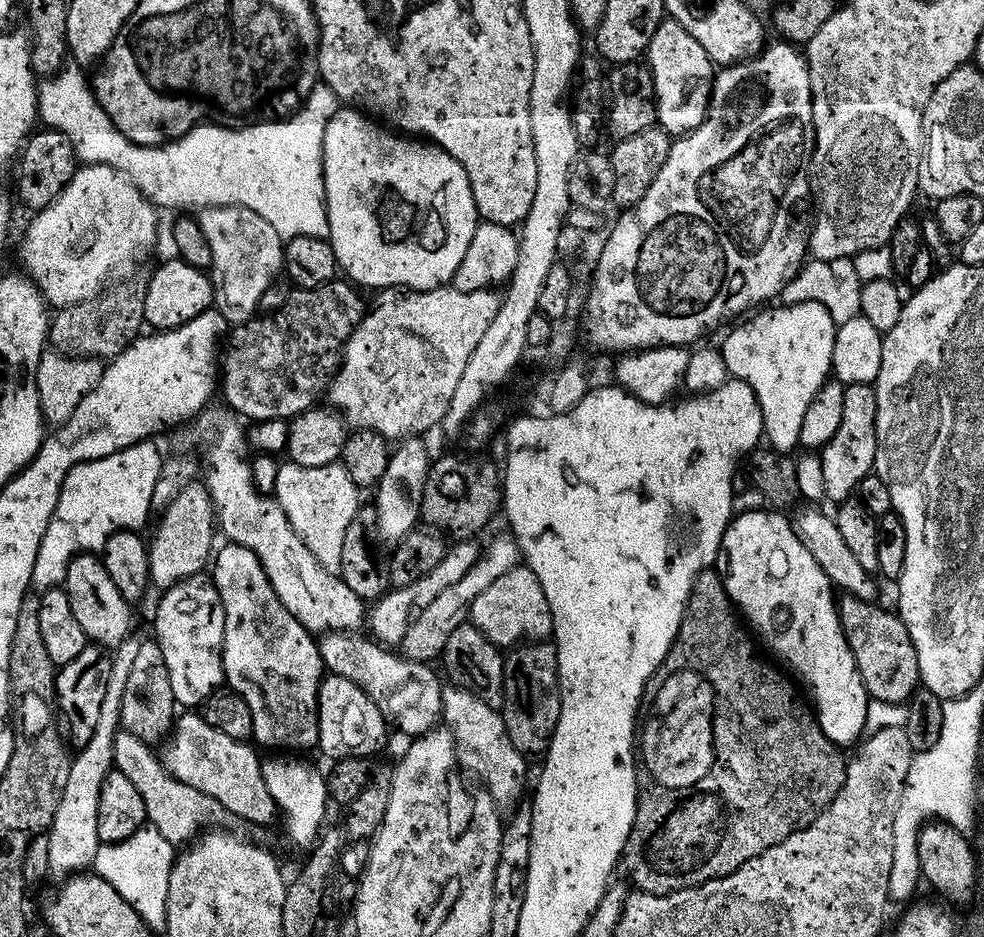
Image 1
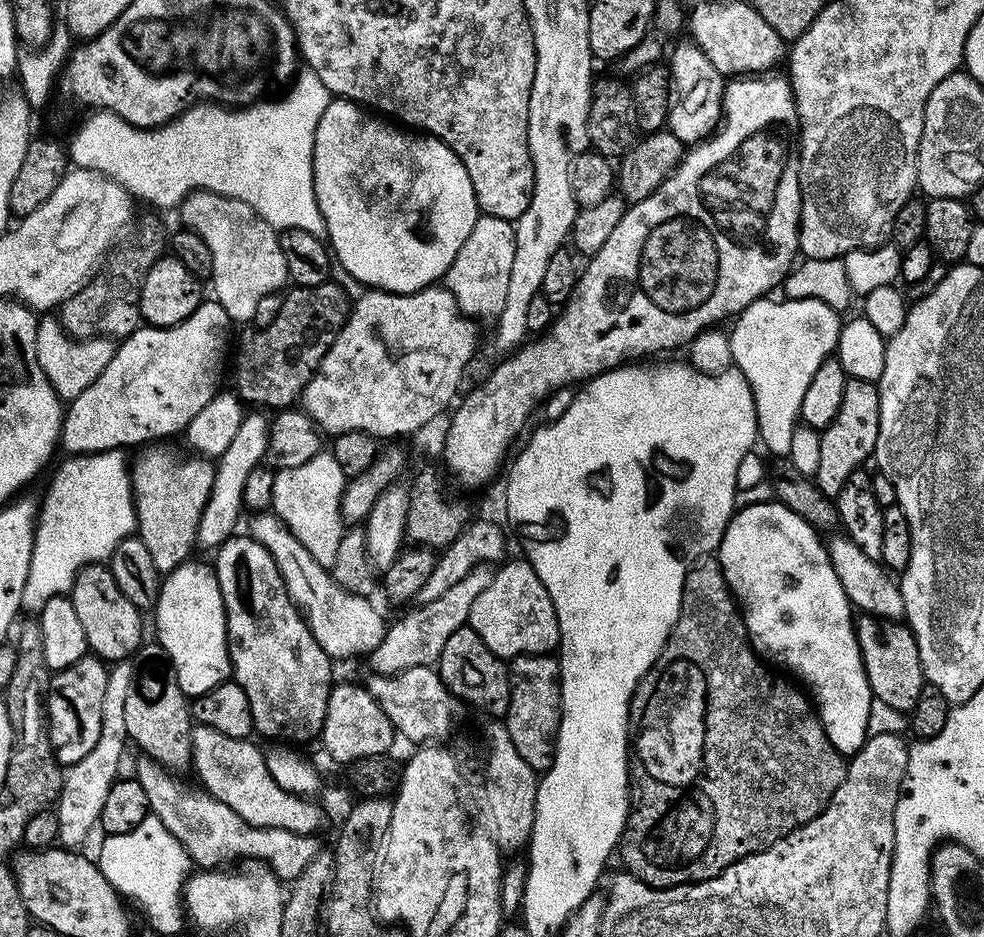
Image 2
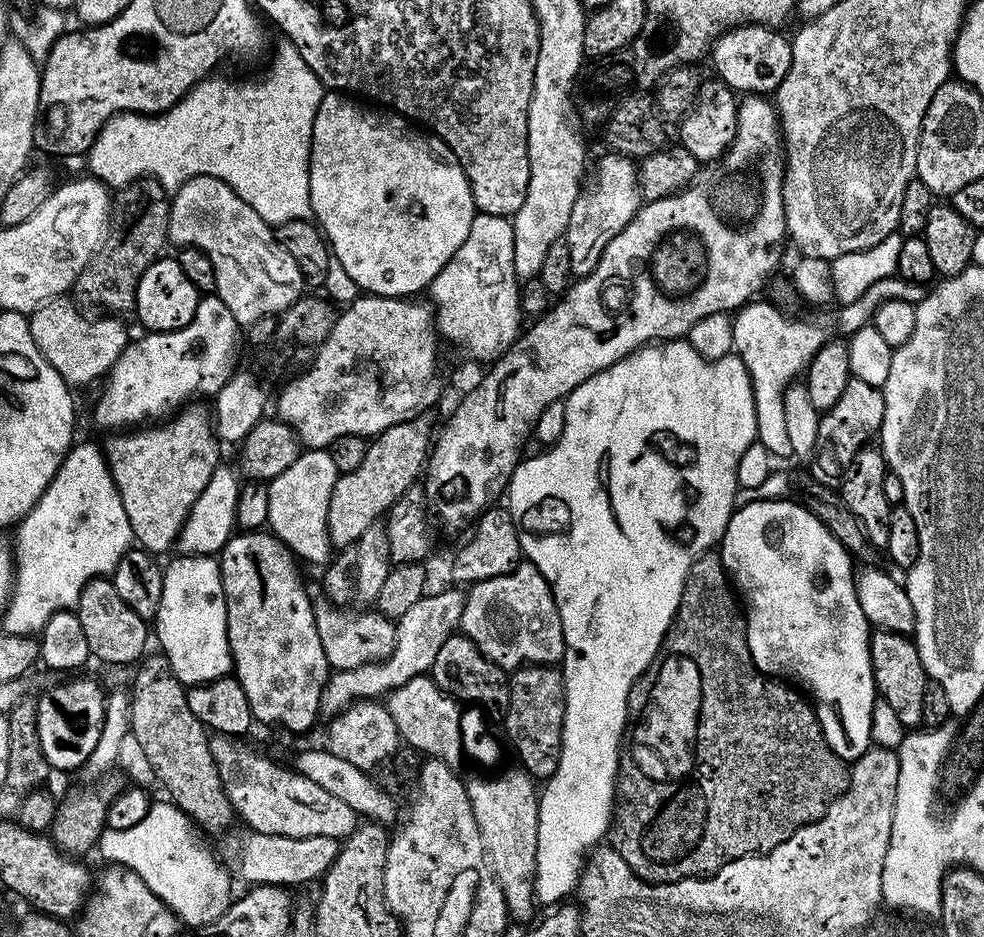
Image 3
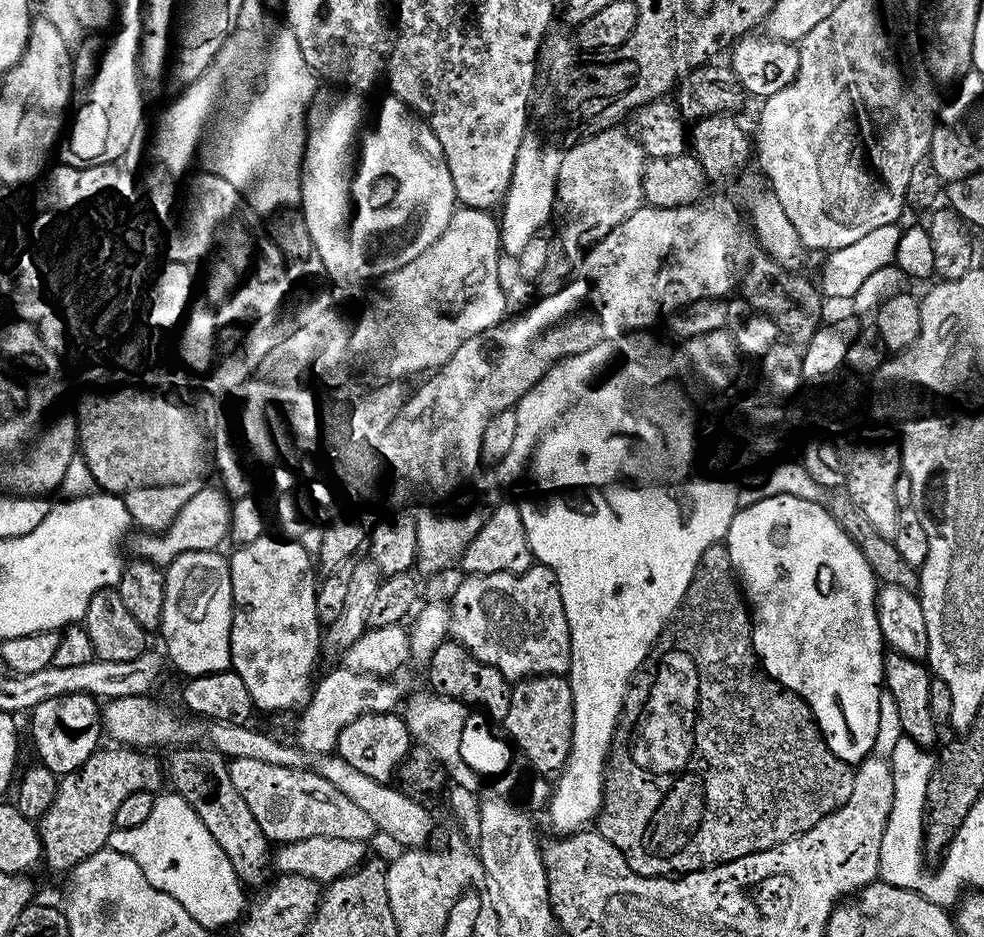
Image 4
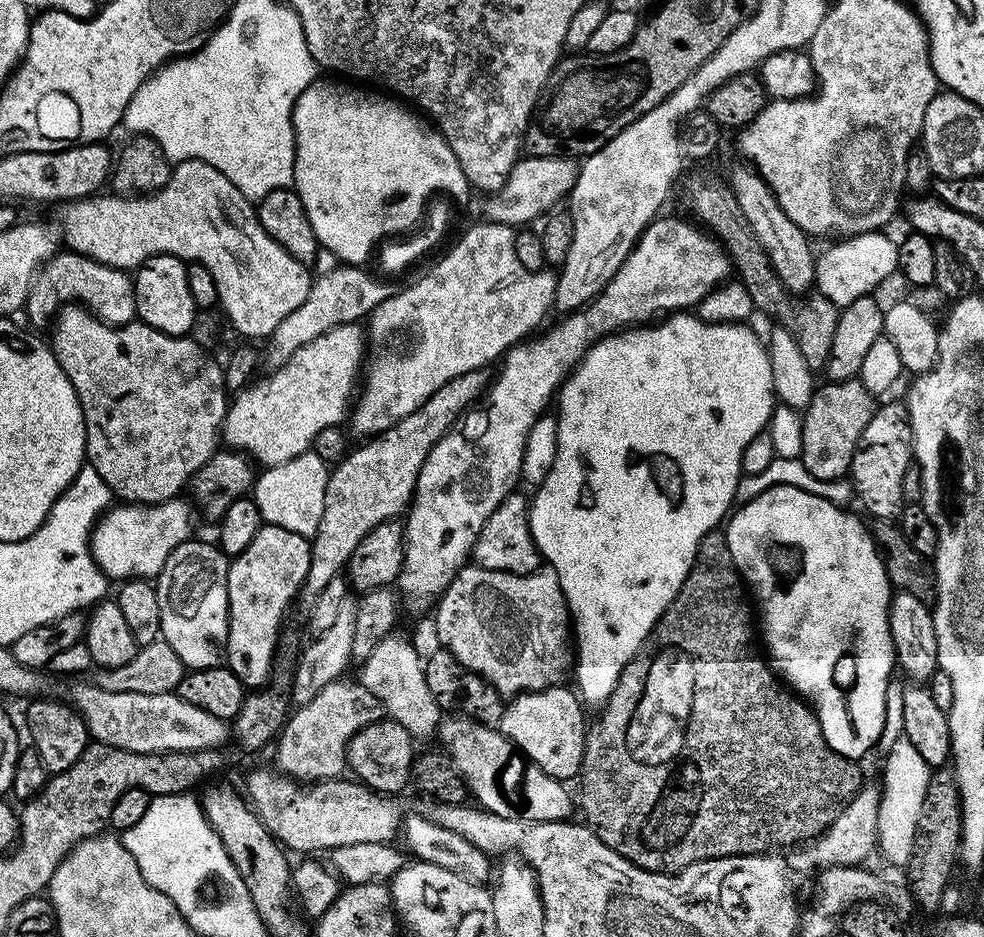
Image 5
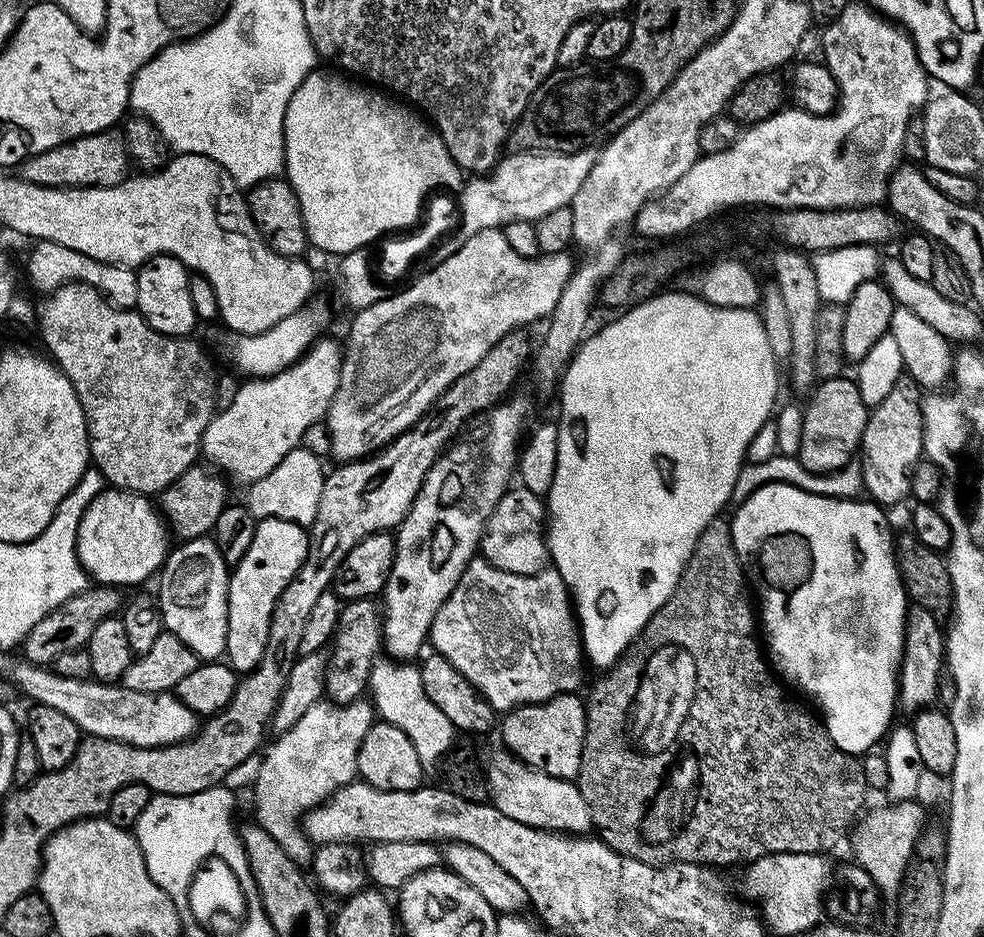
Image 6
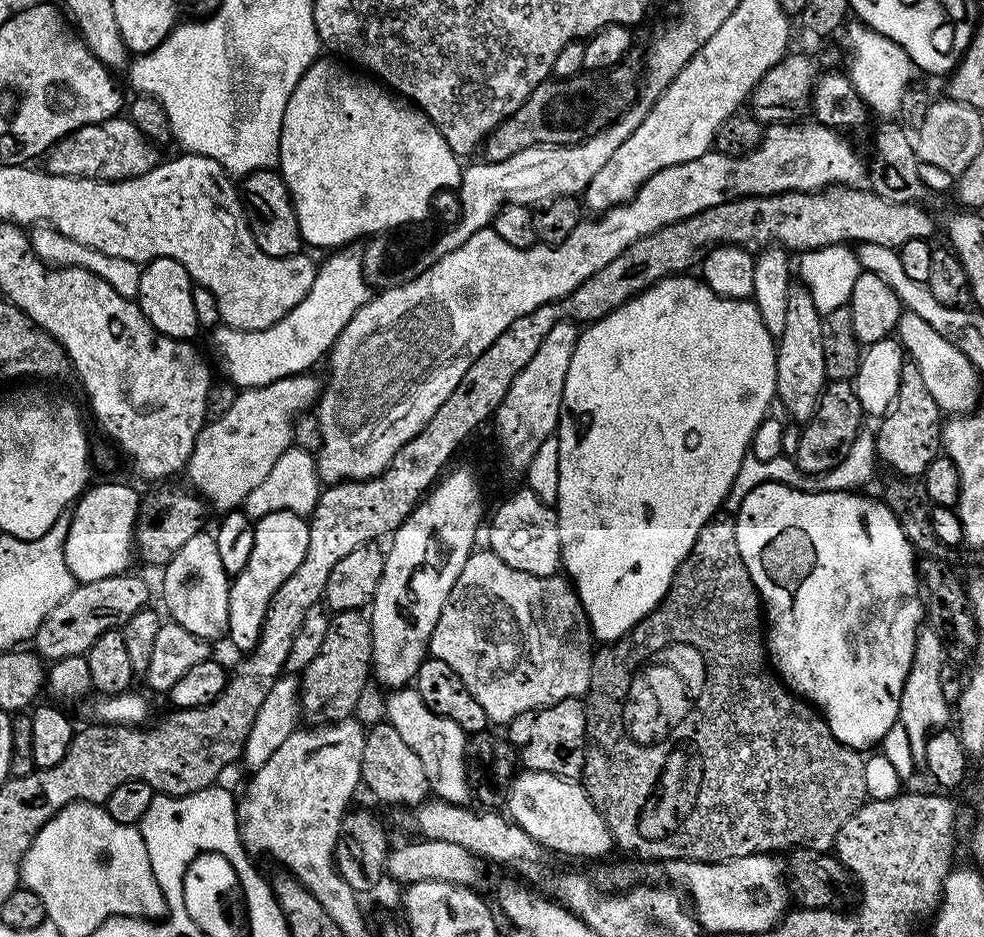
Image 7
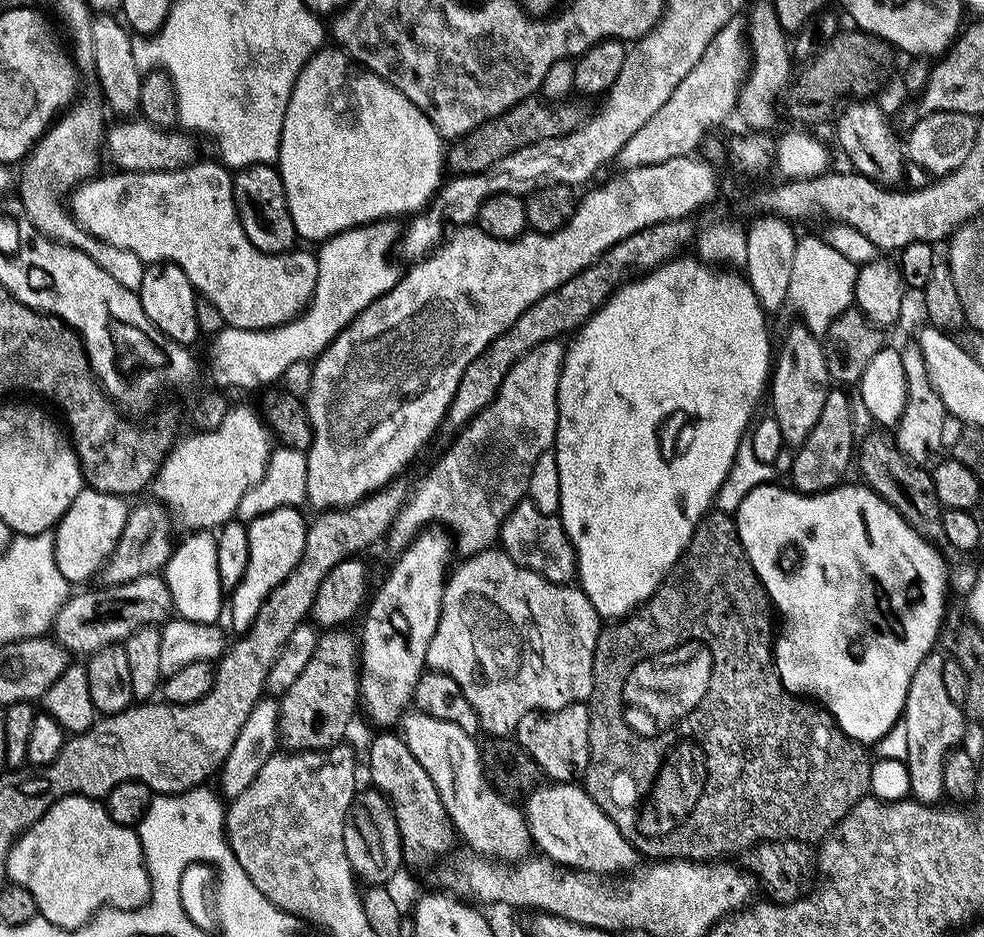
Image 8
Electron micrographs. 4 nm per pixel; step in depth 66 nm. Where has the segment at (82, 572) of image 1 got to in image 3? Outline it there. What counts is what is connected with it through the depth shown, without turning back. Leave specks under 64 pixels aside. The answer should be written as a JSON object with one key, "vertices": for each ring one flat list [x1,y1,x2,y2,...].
{"vertices":[[97,578,90,581,82,590,74,611,78,622,82,622,82,631,86,633,86,646,90,646,92,656,100,659,104,666,132,666,145,655,148,636,150,640,149,621,134,614,134,610,122,602,111,579]]}

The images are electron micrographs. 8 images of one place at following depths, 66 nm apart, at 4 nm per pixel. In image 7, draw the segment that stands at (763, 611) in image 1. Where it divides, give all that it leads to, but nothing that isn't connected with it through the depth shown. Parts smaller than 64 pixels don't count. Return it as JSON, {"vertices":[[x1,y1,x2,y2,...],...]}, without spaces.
{"vertices":[[763,484,746,494,742,506,734,514,738,554,742,554,742,562,746,562,746,570,750,570,750,578,760,591,762,608,766,613,766,652,771,667,789,689,795,690,805,701,819,709,838,742,857,750,865,750,875,740,876,743,883,741,884,735,899,721,902,686,914,658,916,634,925,619,925,597,922,595,922,580,918,575,918,560,916,564,918,553,883,499,871,500,864,495,868,494,857,494,855,491,803,492,785,484]]}

